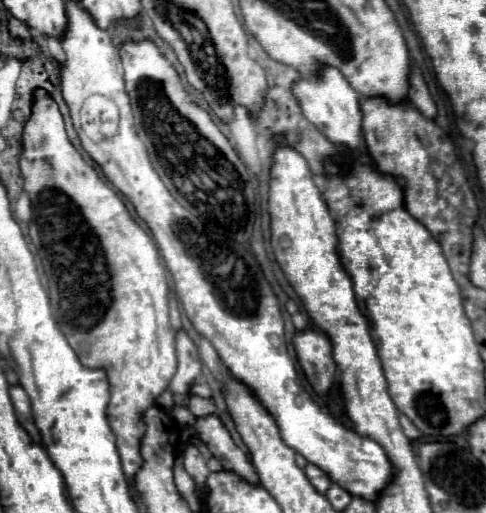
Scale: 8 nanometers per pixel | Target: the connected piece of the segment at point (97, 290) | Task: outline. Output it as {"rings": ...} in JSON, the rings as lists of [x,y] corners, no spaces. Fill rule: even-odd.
{"rings":[[[36,88],[32,92],[32,114],[26,120],[22,134],[20,172],[34,212],[34,230],[30,230],[30,238],[48,276],[50,302],[56,322],[64,330],[70,346],[76,350],[80,362],[84,362],[88,368],[102,366],[108,374],[110,428],[116,434],[122,470],[132,486],[132,478],[142,466],[142,412],[156,404],[156,396],[168,388],[176,372],[174,330],[168,320],[168,282],[164,266],[158,258],[158,248],[150,234],[130,216],[116,190],[104,178],[100,178],[96,168],[86,164],[80,152],[74,148],[66,134],[62,112],[56,100],[44,88]]]}

